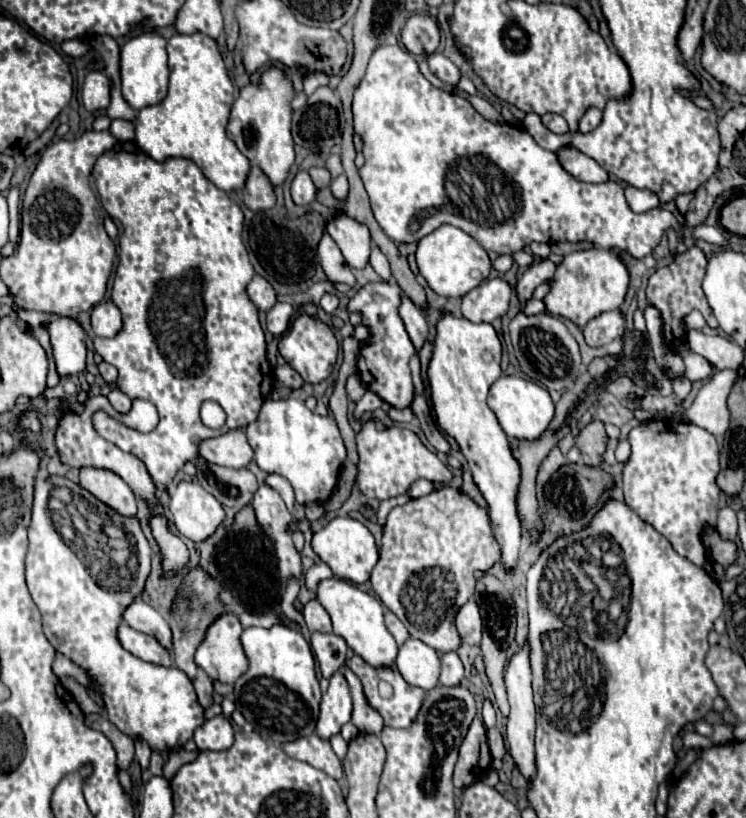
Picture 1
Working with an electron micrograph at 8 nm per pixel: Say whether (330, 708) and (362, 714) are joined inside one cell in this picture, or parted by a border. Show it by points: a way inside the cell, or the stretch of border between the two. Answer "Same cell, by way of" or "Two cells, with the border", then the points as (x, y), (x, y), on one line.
Two cells, with the border (340, 671), (344, 675), (344, 678), (348, 683), (350, 694), (353, 700), (353, 712), (351, 722)

